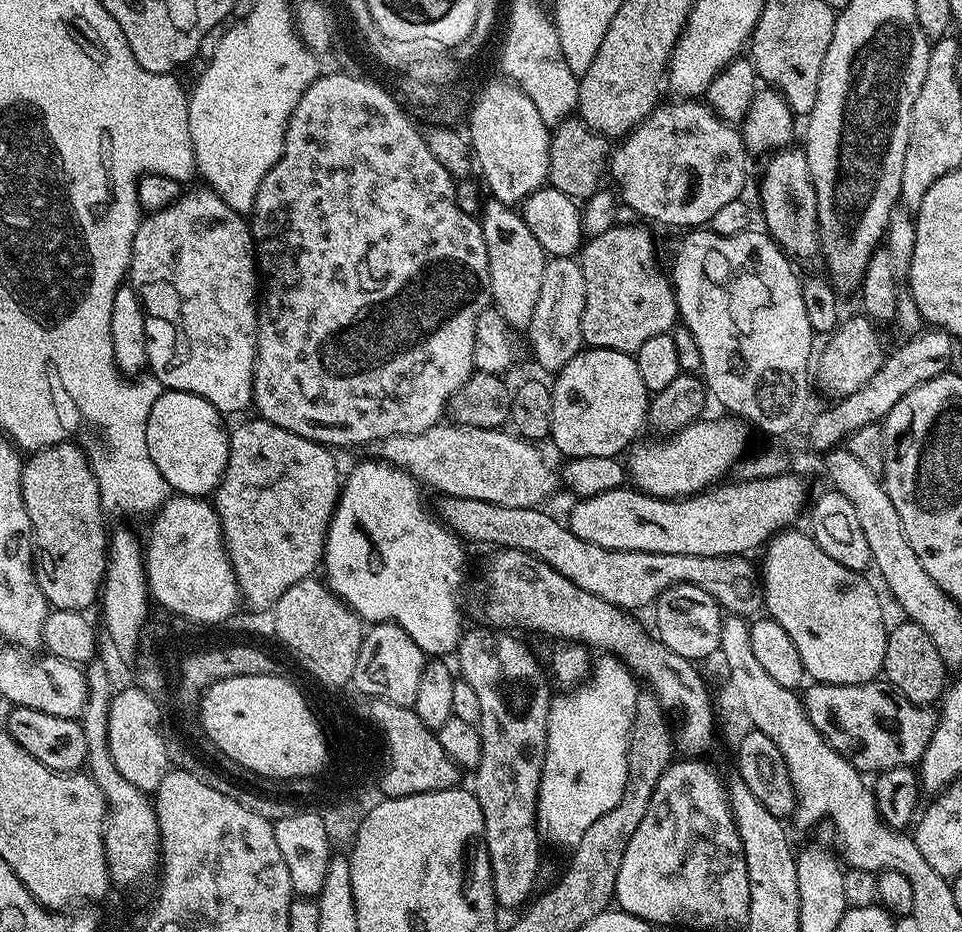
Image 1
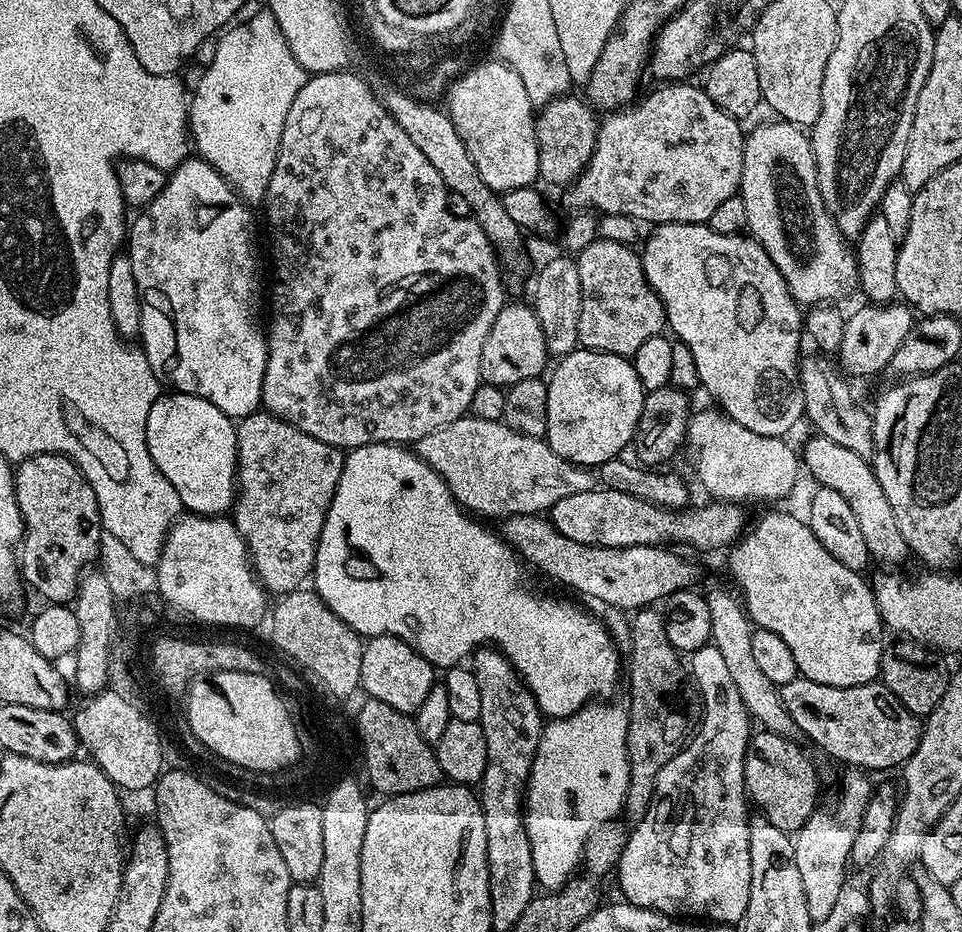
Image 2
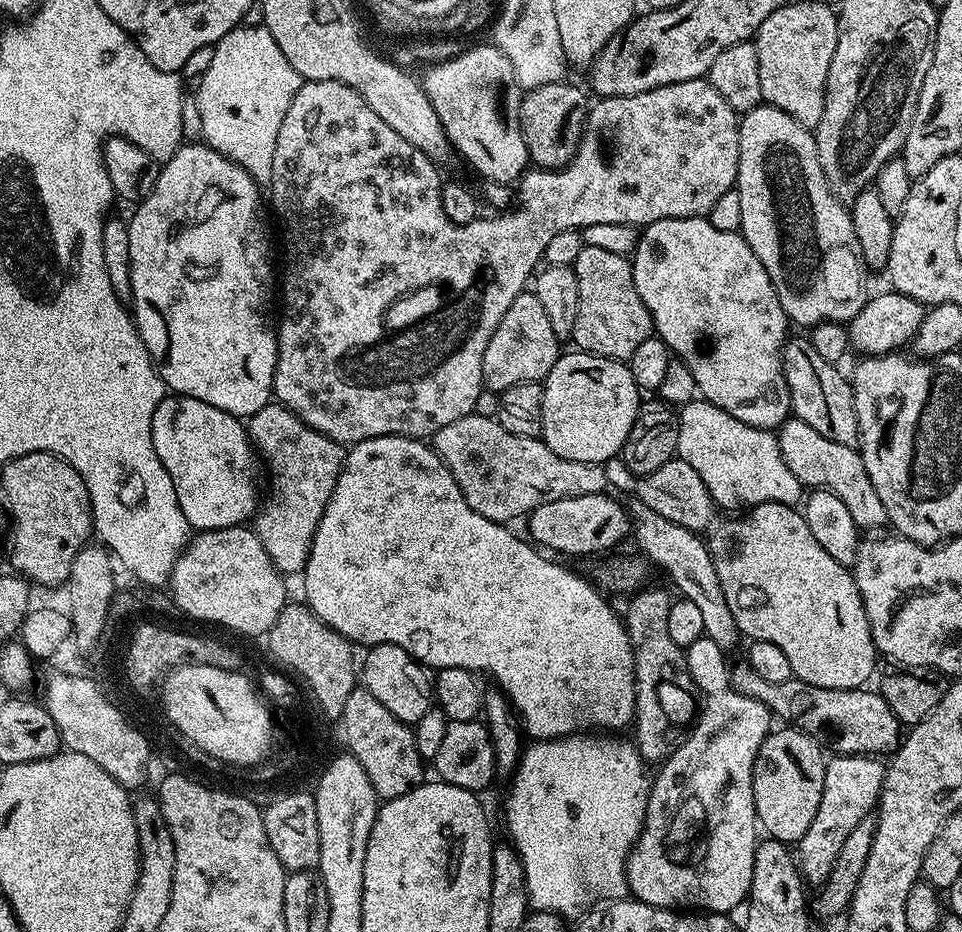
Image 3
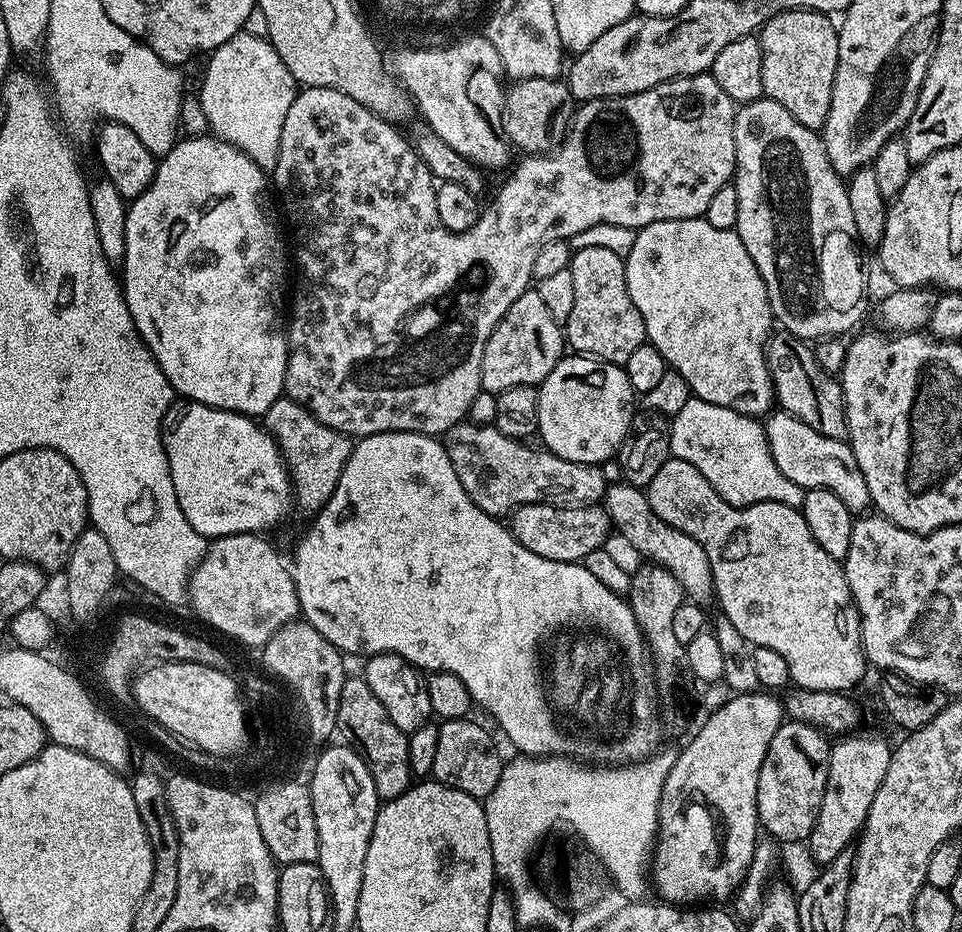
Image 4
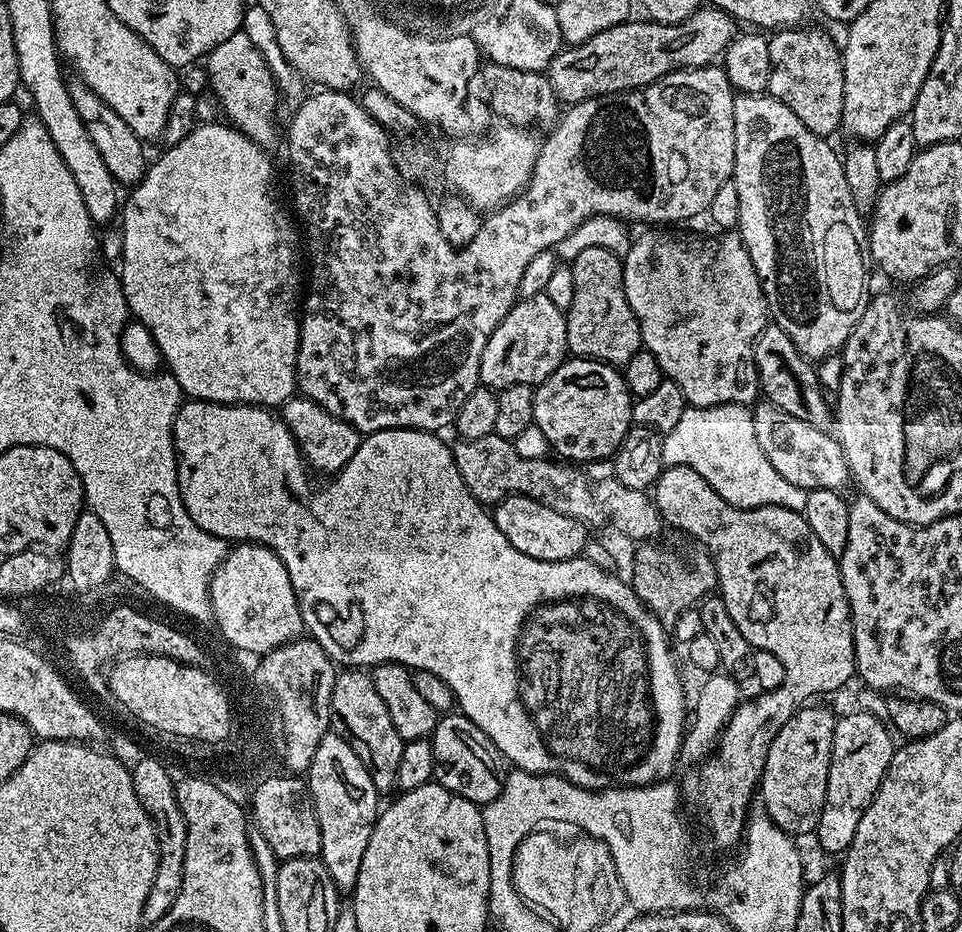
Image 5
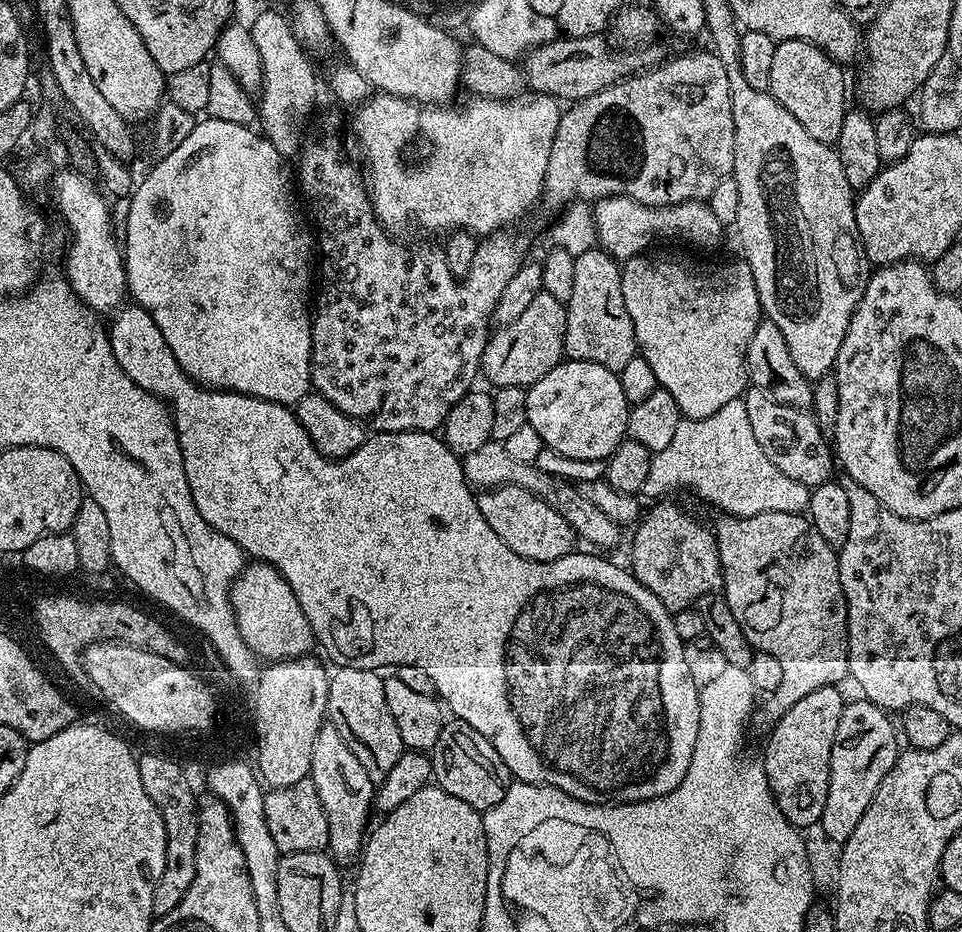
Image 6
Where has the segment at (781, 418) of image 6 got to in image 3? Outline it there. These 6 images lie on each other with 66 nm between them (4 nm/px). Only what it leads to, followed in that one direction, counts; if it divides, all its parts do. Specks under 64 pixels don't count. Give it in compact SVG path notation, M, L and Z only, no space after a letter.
M789 418L780 425L778 439L782 458L786 466L790 466L790 474L794 474L801 485L812 490L828 488L838 494L861 530L880 530L888 524L886 506L882 506L882 498L878 498L878 490L874 490L874 482L870 482L870 474L866 474L866 466L855 447L830 442L830 438L822 438L818 430L810 430L806 422L795 418Z

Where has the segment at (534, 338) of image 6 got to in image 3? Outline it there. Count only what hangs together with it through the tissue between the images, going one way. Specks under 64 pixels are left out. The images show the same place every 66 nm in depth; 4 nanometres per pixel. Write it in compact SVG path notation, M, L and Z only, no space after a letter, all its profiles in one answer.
M525 290L518 298L514 298L514 302L510 302L510 310L502 314L502 322L498 322L486 346L486 354L482 358L483 387L487 391L499 394L505 392L510 386L518 386L522 382L535 384L543 381L560 355L562 355L562 342L554 334L554 328L550 326L550 318L546 318L546 310L542 302L538 302L535 291Z

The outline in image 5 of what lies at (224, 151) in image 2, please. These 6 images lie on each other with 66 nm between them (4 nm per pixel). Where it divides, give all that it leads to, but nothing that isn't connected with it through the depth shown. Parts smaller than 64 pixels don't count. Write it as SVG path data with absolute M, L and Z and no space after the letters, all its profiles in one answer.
M244 31L234 33L208 53L206 71L211 91L223 114L228 115L227 123L246 134L258 147L272 150L276 144L276 110L278 112L276 82L264 56Z

